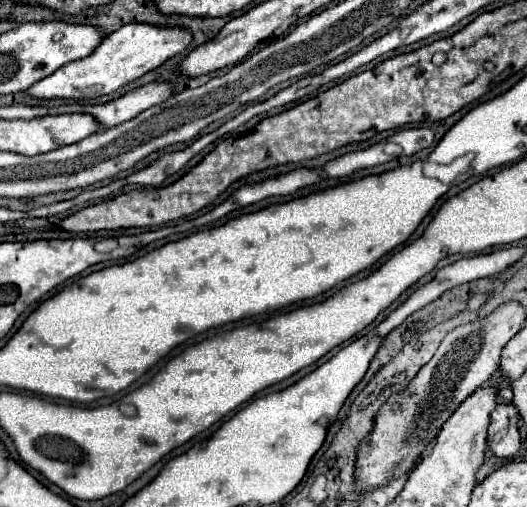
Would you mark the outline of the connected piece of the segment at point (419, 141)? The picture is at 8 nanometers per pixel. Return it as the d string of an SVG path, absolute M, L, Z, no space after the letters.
M427 127L405 129L395 133L395 143L403 149L403 155L415 155L433 143L433 131Z

